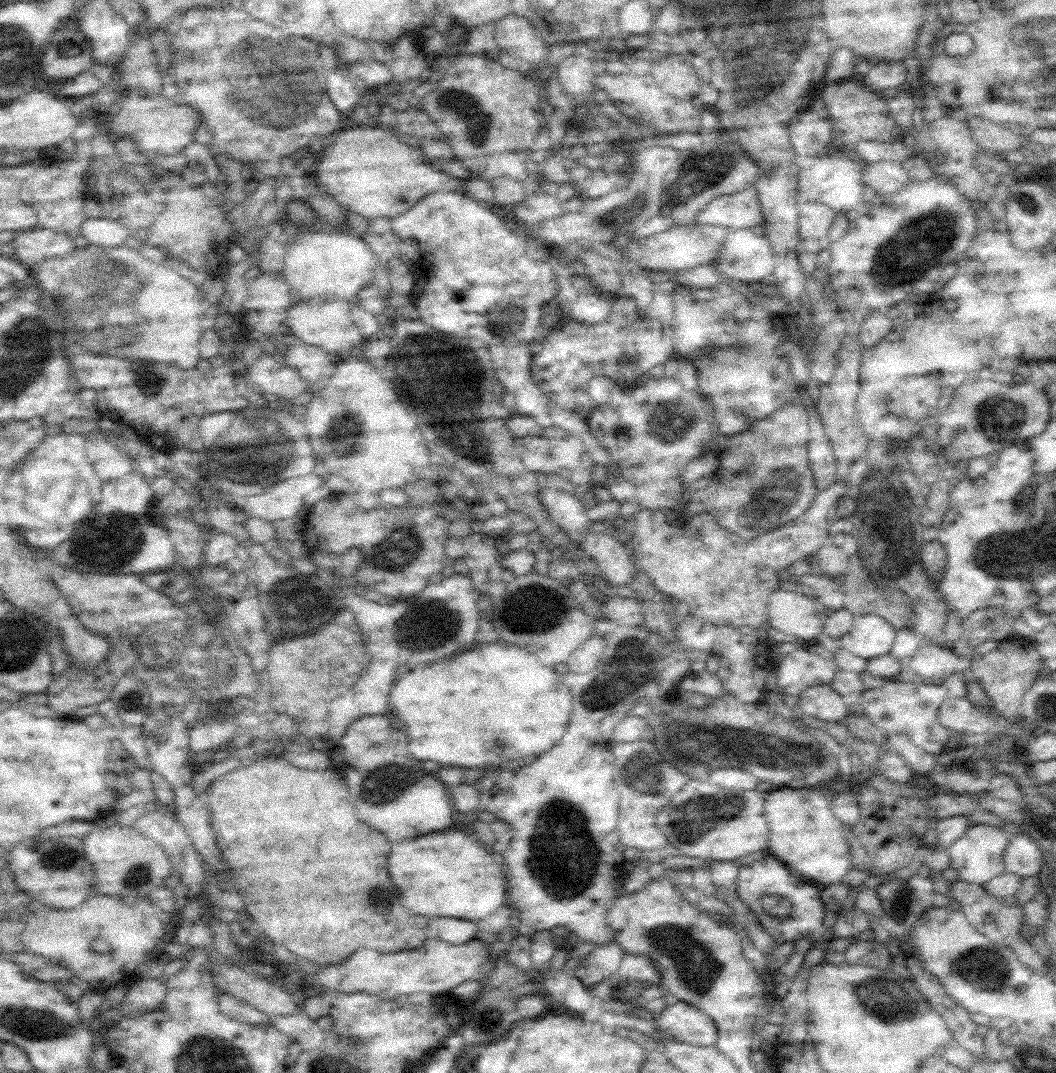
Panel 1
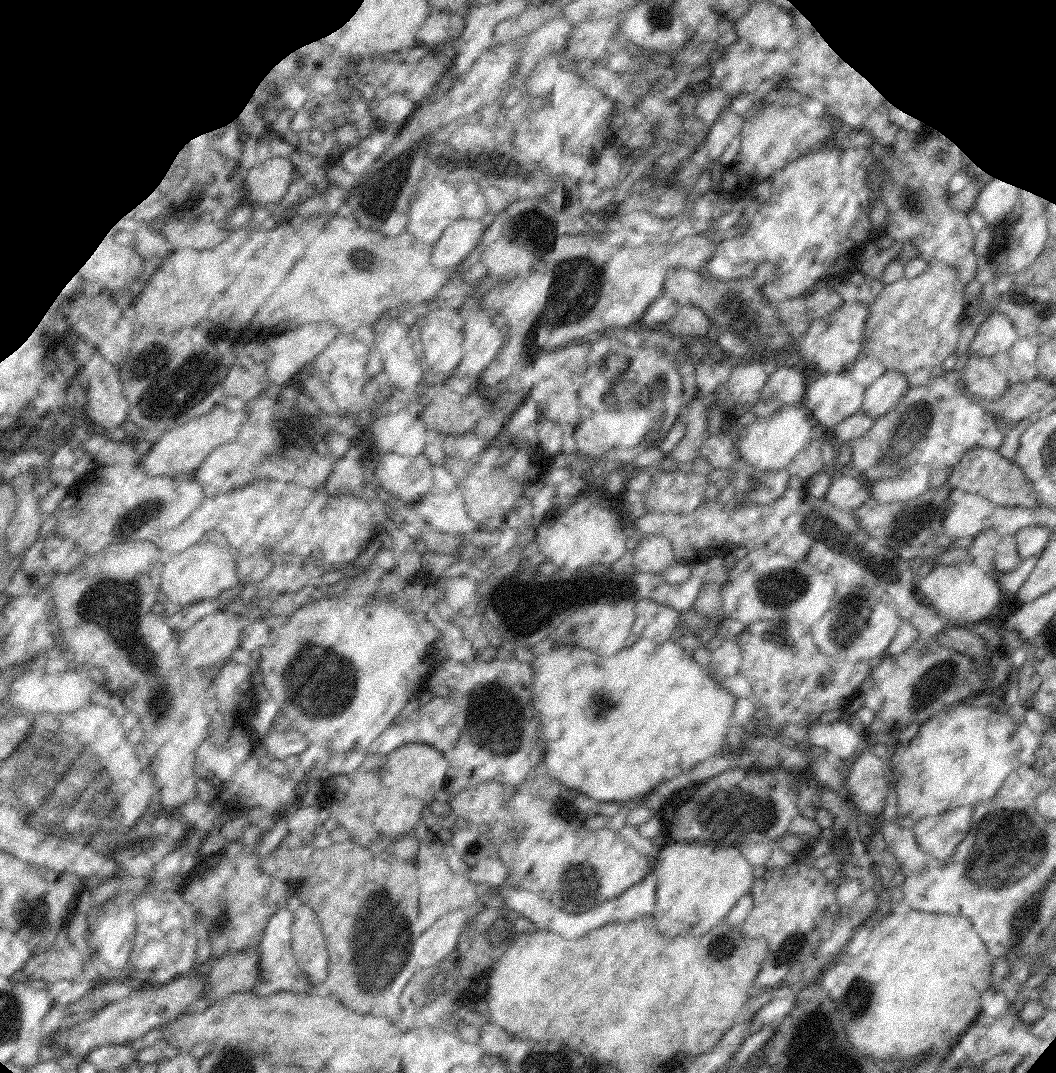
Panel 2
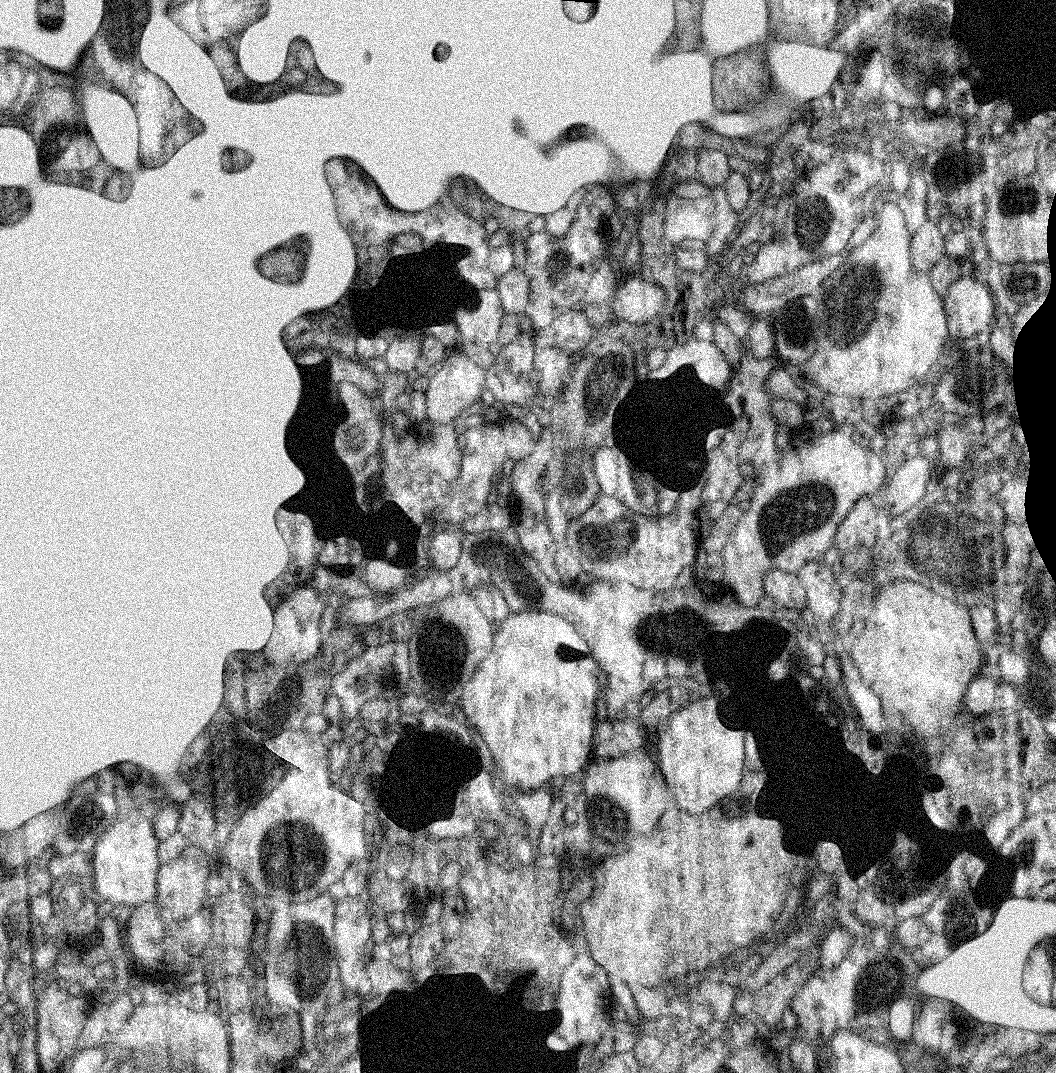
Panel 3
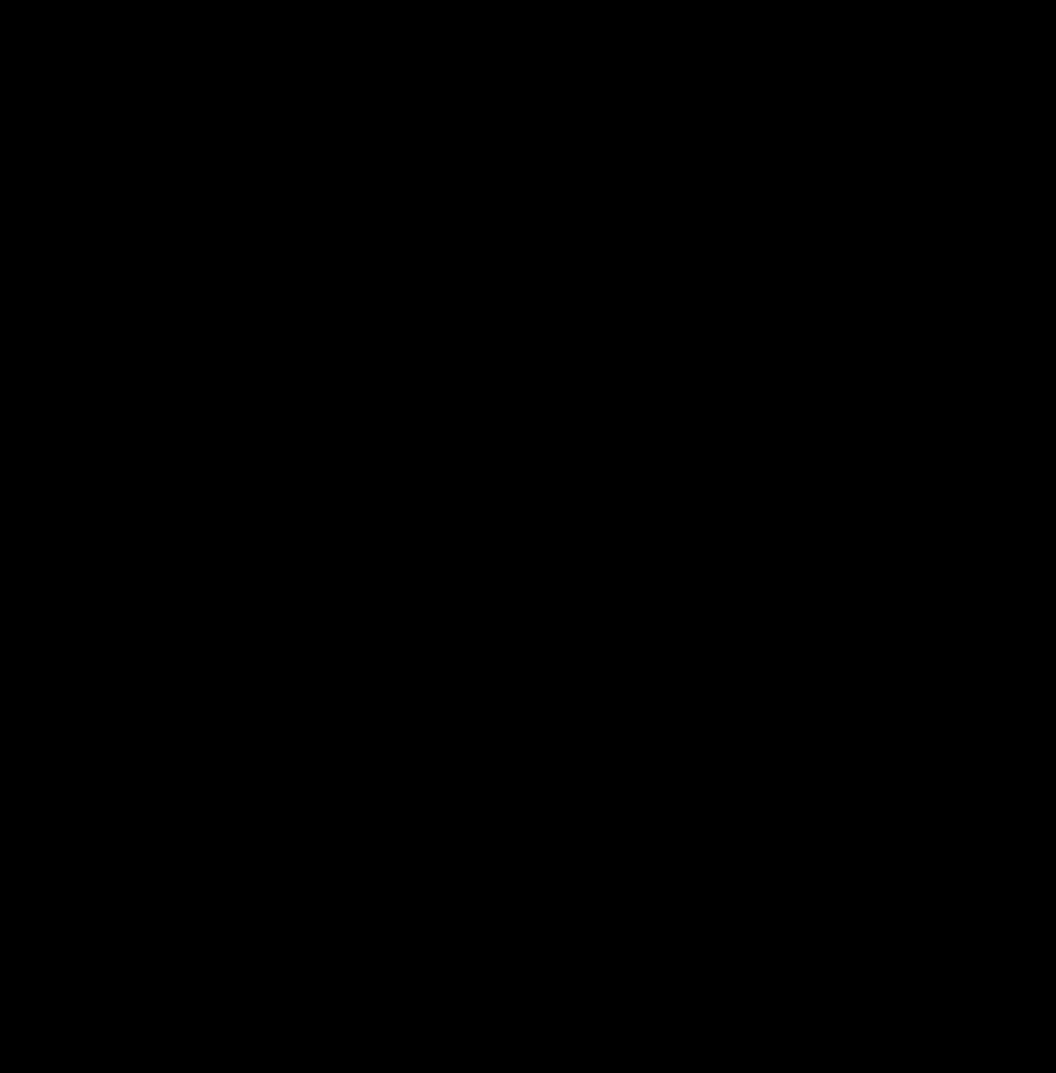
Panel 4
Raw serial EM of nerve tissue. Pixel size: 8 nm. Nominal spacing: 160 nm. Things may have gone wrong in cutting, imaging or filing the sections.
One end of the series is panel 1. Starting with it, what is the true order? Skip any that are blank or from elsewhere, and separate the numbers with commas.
1, 3, 2

